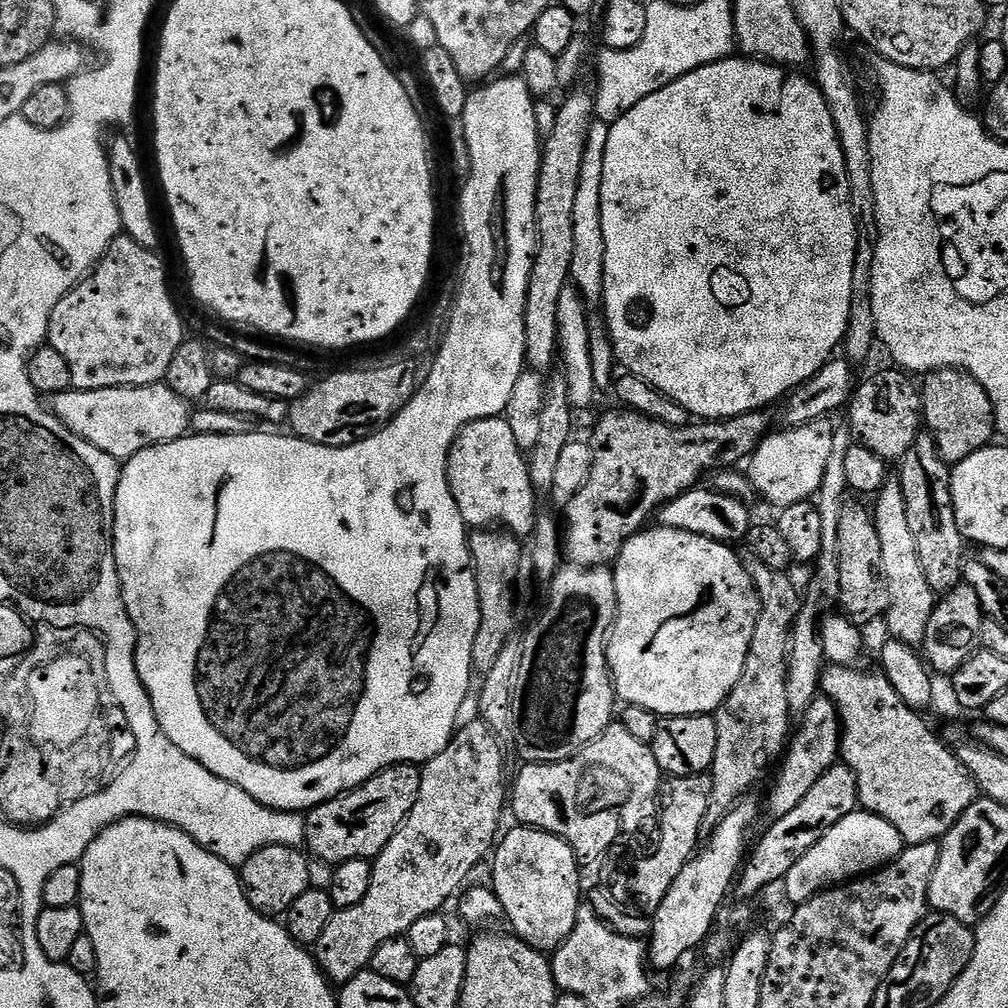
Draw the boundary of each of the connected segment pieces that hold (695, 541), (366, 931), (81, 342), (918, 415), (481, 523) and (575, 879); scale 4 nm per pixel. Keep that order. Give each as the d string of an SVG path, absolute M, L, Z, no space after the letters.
M648 526L643 530L631 536L622 546L620 555L614 561L614 575L616 577L616 615L612 621L610 635L606 640L606 651L608 654L608 670L612 673L612 682L616 686L617 697L624 704L633 704L634 706L642 706L646 710L650 710L657 718L666 716L707 716L714 714L722 706L722 702L730 694L730 690L734 690L734 686L738 682L738 678L742 678L742 666L746 666L746 654L750 650L750 642L754 638L754 626L760 617L760 595L756 593L756 587L752 581L752 575L748 572L745 561L736 557L735 547L729 546L723 540L711 540L702 534L690 534L686 530L674 530L673 528L661 528L659 526Z
M479 718L473 720L473 724L465 728L463 725L453 735L451 742L433 760L423 765L420 789L412 809L408 811L408 817L371 861L372 881L370 890L366 890L366 898L362 898L358 906L336 910L314 945L316 963L333 985L343 986L347 980L365 971L371 965L374 950L378 950L382 942L395 936L404 936L410 926L418 922L418 918L439 913L440 907L456 891L459 893L465 887L464 879L475 870L476 863L484 855L484 859L489 855L498 836L496 827L500 824L500 807L506 804L504 752L500 749L501 741L492 735L488 725Z
M126 235L117 236L114 243L106 250L106 254L101 258L96 267L74 287L68 291L66 298L54 306L54 314L50 314L50 326L48 327L47 347L58 350L62 358L66 358L66 363L70 365L70 378L72 387L78 390L106 390L107 388L137 388L147 384L158 384L163 381L164 376L170 370L170 361L174 359L174 354L178 354L178 346L186 339L184 324L180 321L180 312L176 309L176 304L172 301L172 296L168 293L168 272L164 269L162 261L156 257L157 253L153 249L142 246L134 242L134 238Z
M895 371L880 372L877 376L870 377L861 388L859 385L853 391L846 408L849 420L847 423L853 437L885 462L900 461L906 450L914 446L914 442L922 434L924 418L921 389L917 385L915 388L903 371Z
M500 416L475 420L457 434L452 453L448 455L448 485L469 529L492 530L506 526L517 538L531 535L538 517L538 495L531 484L528 463L525 452L514 442L510 426Z
M515 827L499 837L491 853L490 887L496 893L502 916L512 923L511 931L531 948L548 954L559 948L570 930L574 930L582 903L581 865L566 841L538 828Z

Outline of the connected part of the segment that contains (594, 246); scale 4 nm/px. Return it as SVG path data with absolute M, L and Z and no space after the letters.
M596 120L590 128L574 205L575 246L570 277L573 284L579 289L584 302L588 304L601 303L604 295L605 238L602 235L601 190L606 143L610 128L611 125L601 120Z

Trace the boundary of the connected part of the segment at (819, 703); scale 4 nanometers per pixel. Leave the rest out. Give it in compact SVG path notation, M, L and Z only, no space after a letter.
M818 698L810 702L810 706L802 714L804 720L800 724L800 729L791 733L787 741L786 749L788 753L784 756L784 765L780 768L780 773L776 776L776 785L772 788L768 800L772 803L773 817L786 814L810 794L810 786L822 778L833 764L837 763L840 756L840 716L834 702L827 698Z

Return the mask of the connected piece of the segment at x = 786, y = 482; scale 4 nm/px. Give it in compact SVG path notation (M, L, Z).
M828 418L815 420L809 424L788 426L783 429L785 432L773 431L765 436L746 464L746 475L753 489L776 504L777 509L811 501L820 491L822 474L826 474L826 462L832 449L832 422Z

